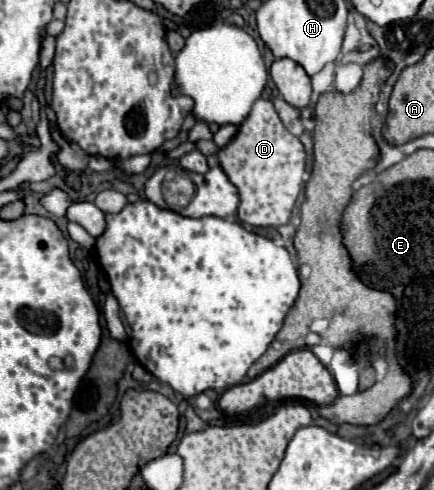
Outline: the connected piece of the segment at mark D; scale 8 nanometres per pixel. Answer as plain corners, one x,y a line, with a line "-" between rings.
259,97
253,103
251,113
239,125
235,139
227,147
219,149
217,155
229,181
239,189
241,205
237,217
243,223
253,227
281,227
289,223
293,205
303,187
307,155
299,137
291,135
285,125
281,125
269,99

